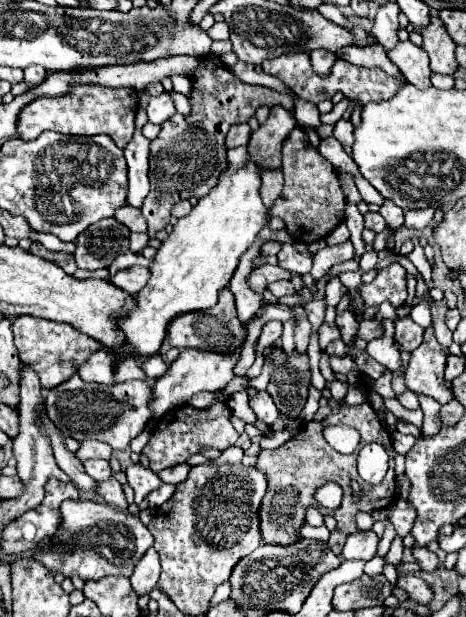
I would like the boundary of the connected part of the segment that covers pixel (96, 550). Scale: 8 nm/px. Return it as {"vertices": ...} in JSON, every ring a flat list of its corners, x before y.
{"vertices":[[65,500,61,504,61,524,55,532,53,548,41,548,33,560,39,560,53,576,63,574,65,578,99,580,103,576,131,576,133,566,151,544,153,536,141,524,139,516,91,500]]}

